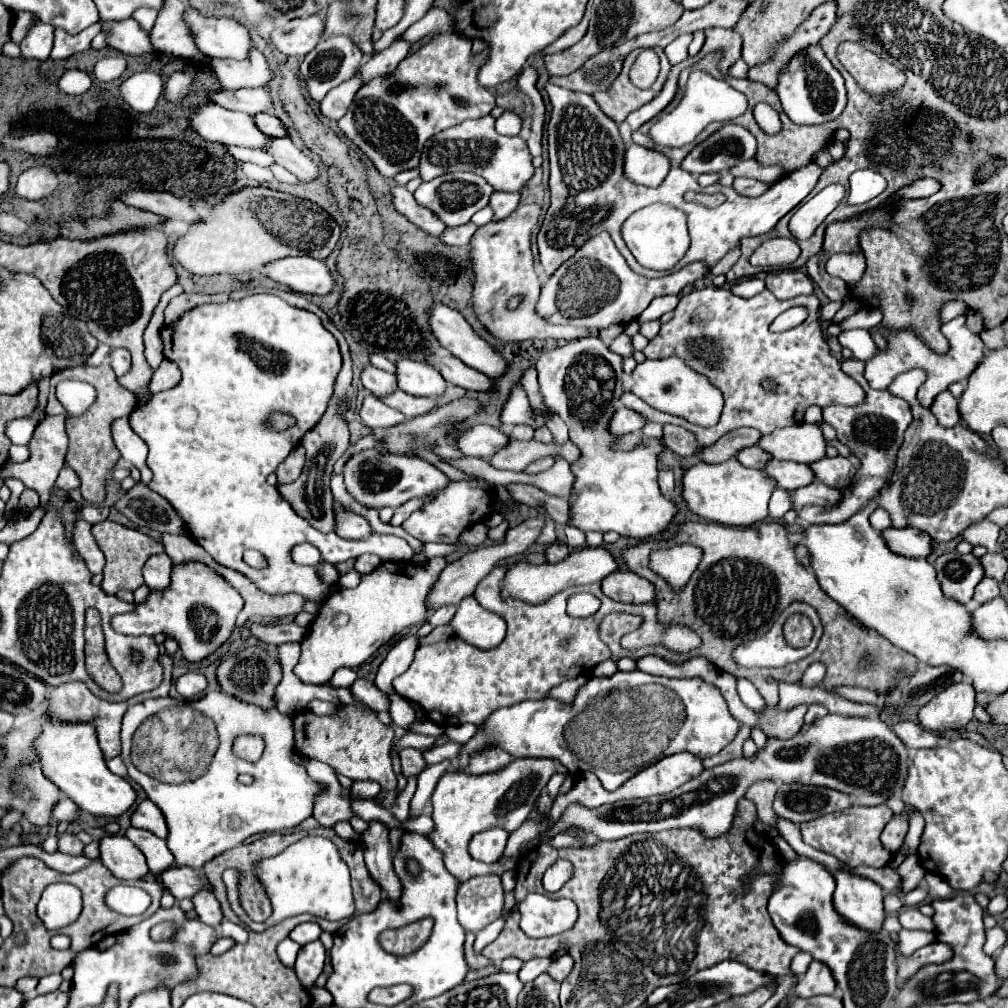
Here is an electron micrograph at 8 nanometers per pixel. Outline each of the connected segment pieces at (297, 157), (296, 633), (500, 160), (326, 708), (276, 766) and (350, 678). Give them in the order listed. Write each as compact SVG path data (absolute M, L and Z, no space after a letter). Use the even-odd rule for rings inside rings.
M288 137L270 139L270 141L272 149L268 149L268 153L276 157L278 165L288 169L302 181L314 181L320 177L320 165L310 155L300 151Z
M290 621L290 623L278 623L278 625L262 625L262 623L254 623L250 625L252 635L256 635L260 641L278 647L282 643L302 643L302 639L306 637L308 629Z
M486 115L476 121L464 121L456 127L444 129L424 143L420 159L420 177L430 181L450 171L480 173L492 183L496 191L520 191L534 175L532 155L522 137L504 137L494 129L494 117Z
M314 699L314 701L308 705L308 709L310 709L312 713L316 713L316 715L326 715L326 713L336 711L336 705L326 703L326 701L320 701L320 699Z
M228 695L228 731L218 731L220 745L212 757L212 765L208 765L206 773L200 775L196 781L186 781L184 785L168 785L162 781L156 781L154 777L148 777L146 773L140 773L134 765L128 767L128 775L146 791L148 799L160 807L160 811L166 817L168 823L168 849L172 851L176 859L176 867L194 867L202 869L206 861L214 859L216 855L240 845L246 837L256 833L272 833L280 829L292 829L300 825L304 819L312 817L314 801L318 793L326 789L326 785L314 781L306 769L292 761L294 751L294 729L292 729L292 717L276 711L276 709L264 709L254 703L240 701L232 695ZM238 735L260 735L266 741L266 749L256 763L248 763L232 753L232 743ZM240 773L250 773L254 777L254 783L242 785L238 781Z
M338 669L326 685L330 685L330 687L350 687L354 681L356 681L354 669Z

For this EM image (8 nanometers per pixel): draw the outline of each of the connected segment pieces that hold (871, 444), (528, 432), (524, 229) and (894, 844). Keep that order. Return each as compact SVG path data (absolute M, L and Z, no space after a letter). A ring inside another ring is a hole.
M846 359L842 363L842 371L862 385L862 389L866 393L866 399L864 399L862 405L854 405L854 407L844 407L844 405L826 407L824 409L824 421L830 423L836 429L840 443L848 445L852 449L854 457L860 459L860 467L856 471L856 477L854 477L854 483L852 483L852 493L850 493L854 497L844 497L836 505L834 515L832 513L826 515L826 509L820 509L820 507L804 507L798 513L798 519L802 523L806 523L804 527L838 524L840 521L846 521L848 517L852 517L852 513L860 511L886 485L888 477L892 475L894 463L896 463L896 453L898 453L898 449L902 445L904 431L912 423L912 413L910 413L910 405L908 403L904 403L902 399L890 395L888 391L876 391L876 389L868 387L868 383L864 379L864 363L862 361Z
M516 425L513 430L509 433L509 437L512 440L531 440L534 437L535 429L528 425Z
M536 203L520 205L504 221L490 221L488 225L480 227L478 233L472 237L474 313L478 315L478 319L484 323L484 327L494 337L498 337L500 341L508 341L508 343L510 341L522 341L522 339L566 339L566 341L570 341L570 339L580 339L580 337L588 337L588 335L598 335L596 329L576 329L576 327L568 327L568 325L552 325L536 313L536 301L538 301L538 295L540 295L540 279L534 271L534 259L532 259L532 251L530 251L530 235L532 235L532 229L538 223L538 215L540 215L540 205L536 205ZM514 295L520 295L522 301L516 309L508 309L506 303Z
M906 809L904 813L894 815L894 817L888 821L888 825L884 827L880 839L882 839L882 845L888 847L888 851L896 853L896 851L900 849L906 833L908 833L908 819L910 819L910 815L912 815L912 811Z

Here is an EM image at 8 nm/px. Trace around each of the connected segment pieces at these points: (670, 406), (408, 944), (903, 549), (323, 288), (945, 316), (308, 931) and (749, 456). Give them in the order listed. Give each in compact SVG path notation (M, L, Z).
M668 357L668 359L658 359L650 361L646 359L644 363L638 363L634 373L634 387L632 393L638 395L644 403L648 403L654 409L684 417L690 423L696 423L700 427L712 427L716 425L720 413L722 413L722 397L720 391L706 381L706 377L700 377L696 371L692 371L684 361L678 357Z
M424 919L424 921L412 923L404 929L384 931L380 937L380 943L388 953L410 955L412 951L416 951L418 947L422 947L426 943L430 933L432 933L432 921Z
M890 527L884 533L884 539L888 541L888 547L896 553L896 555L904 555L904 557L922 557L926 559L932 553L932 543L934 539L928 537L928 533L922 533L916 527L904 527L904 529L896 529Z
M308 255L274 261L272 265L266 265L262 273L298 293L328 295L334 291L334 277L328 265Z
M950 301L950 303L946 303L946 305L942 307L940 321L941 323L945 323L954 319L954 317L957 317L958 315L964 315L964 313L968 313L968 307L966 307L966 303Z
M300 923L290 931L290 939L294 939L300 945L306 945L310 941L316 941L320 937L322 929L316 923Z
M748 447L748 449L742 449L736 459L746 465L746 467L754 467L754 469L764 469L768 465L768 461L772 461L772 455L768 455L764 449L760 447Z

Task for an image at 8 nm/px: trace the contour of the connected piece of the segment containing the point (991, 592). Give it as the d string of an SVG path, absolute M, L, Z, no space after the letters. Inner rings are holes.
M984 577L978 585L976 585L976 593L974 593L974 603L976 605L982 605L994 597L1000 595L1000 589L998 589L998 581L992 581L988 577Z

